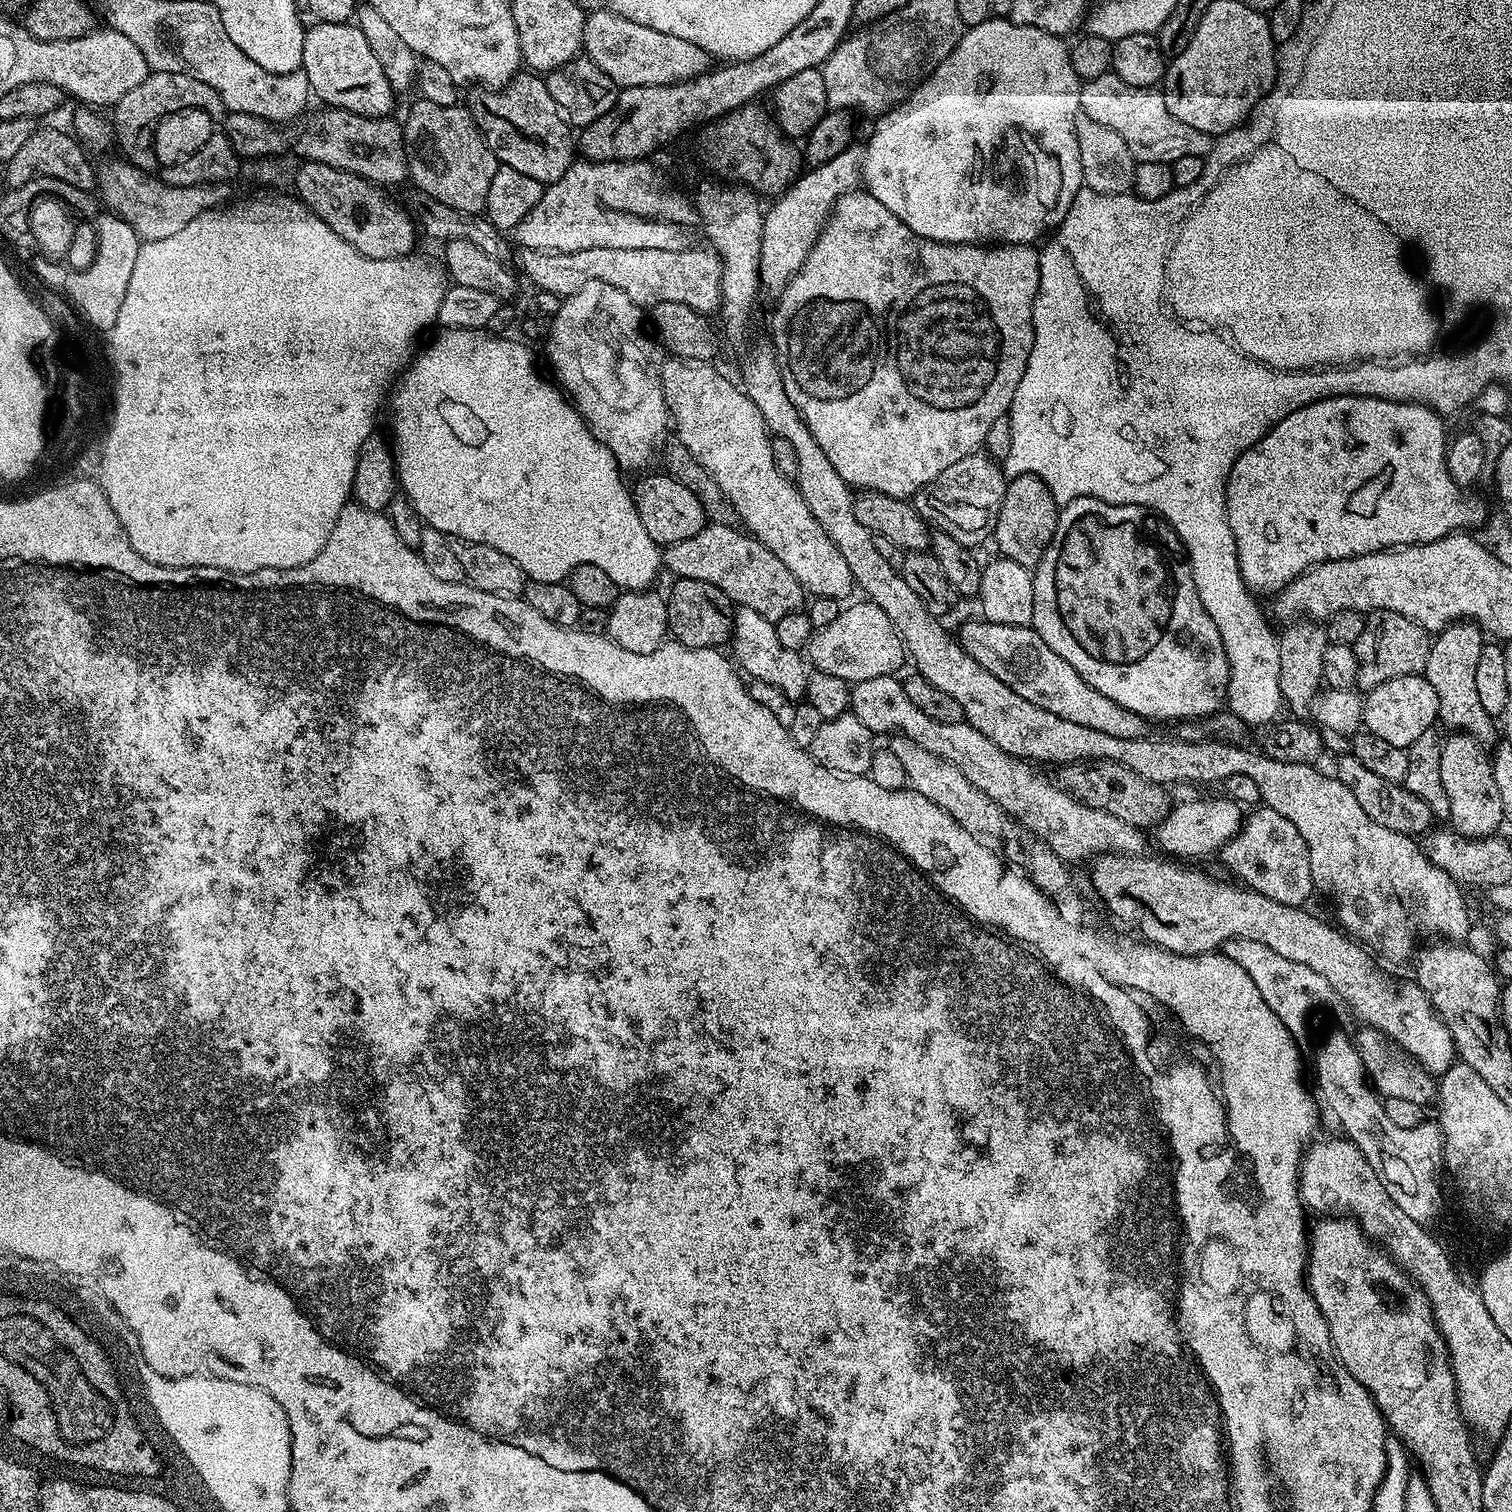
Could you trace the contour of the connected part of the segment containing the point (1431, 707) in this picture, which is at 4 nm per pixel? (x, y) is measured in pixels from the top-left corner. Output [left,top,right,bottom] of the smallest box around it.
[1363,674,1438,749]

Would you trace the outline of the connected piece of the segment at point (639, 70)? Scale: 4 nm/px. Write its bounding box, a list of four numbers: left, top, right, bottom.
[582,11,710,89]

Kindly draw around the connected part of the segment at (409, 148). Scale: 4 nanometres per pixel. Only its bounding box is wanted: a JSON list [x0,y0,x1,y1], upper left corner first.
[402,98,498,214]

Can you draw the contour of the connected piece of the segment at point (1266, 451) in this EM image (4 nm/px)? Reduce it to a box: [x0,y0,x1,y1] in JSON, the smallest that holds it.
[1224,396,1488,594]

